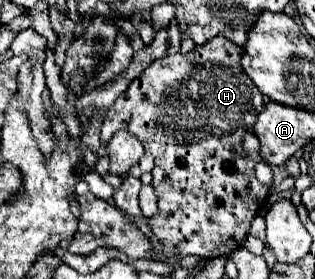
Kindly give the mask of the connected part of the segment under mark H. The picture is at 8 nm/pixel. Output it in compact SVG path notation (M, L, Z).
M214 36L206 44L196 46L188 54L174 54L154 60L130 88L108 108L102 124L102 140L108 142L116 130L132 132L154 156L152 188L158 198L160 214L150 218L150 230L164 244L164 256L150 254L152 260L164 260L170 256L228 256L234 248L246 240L250 222L266 200L268 186L258 182L254 168L260 162L258 138L254 136L256 114L266 104L266 98L250 84L246 72L238 64L242 46L234 44L226 36Z

